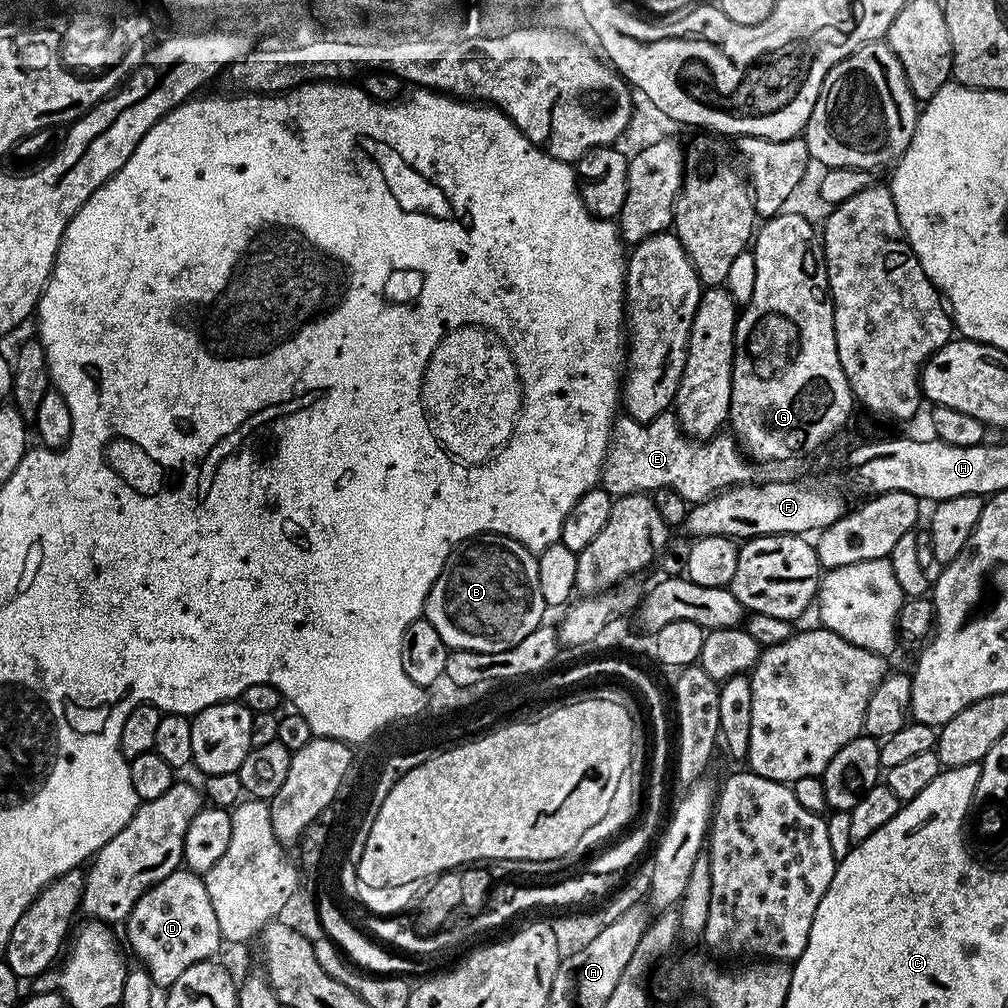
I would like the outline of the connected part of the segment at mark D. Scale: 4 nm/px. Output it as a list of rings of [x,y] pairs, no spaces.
[[[187,870],[172,872],[162,882],[150,886],[134,902],[126,921],[128,944],[137,956],[139,967],[150,974],[153,985],[166,990],[184,971],[203,960],[211,960],[222,946],[217,915],[203,879]]]

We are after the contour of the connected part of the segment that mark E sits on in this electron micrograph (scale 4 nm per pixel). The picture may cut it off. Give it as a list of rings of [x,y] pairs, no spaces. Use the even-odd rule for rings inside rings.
[[[671,411],[647,422],[635,420],[627,414],[617,415],[612,425],[612,440],[600,471],[599,487],[605,488],[614,498],[653,494],[659,488],[674,488],[682,499],[693,506],[737,484],[793,479],[791,463],[783,460],[753,462],[735,435],[724,435],[717,434],[710,440],[686,436],[683,426]]]

